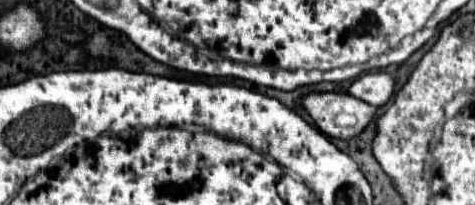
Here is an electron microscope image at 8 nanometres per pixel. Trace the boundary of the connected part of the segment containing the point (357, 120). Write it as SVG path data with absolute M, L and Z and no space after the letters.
M346 92L308 94L302 102L318 128L328 136L340 140L360 136L378 116L376 106L360 102Z

